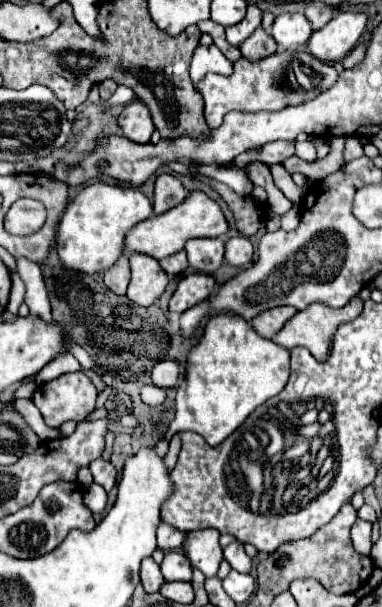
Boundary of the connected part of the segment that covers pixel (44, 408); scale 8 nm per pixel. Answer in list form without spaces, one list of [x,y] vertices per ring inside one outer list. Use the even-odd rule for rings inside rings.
[[[84,371],[66,373],[40,385],[32,401],[48,427],[60,427],[64,421],[82,421],[96,409],[96,387]]]

